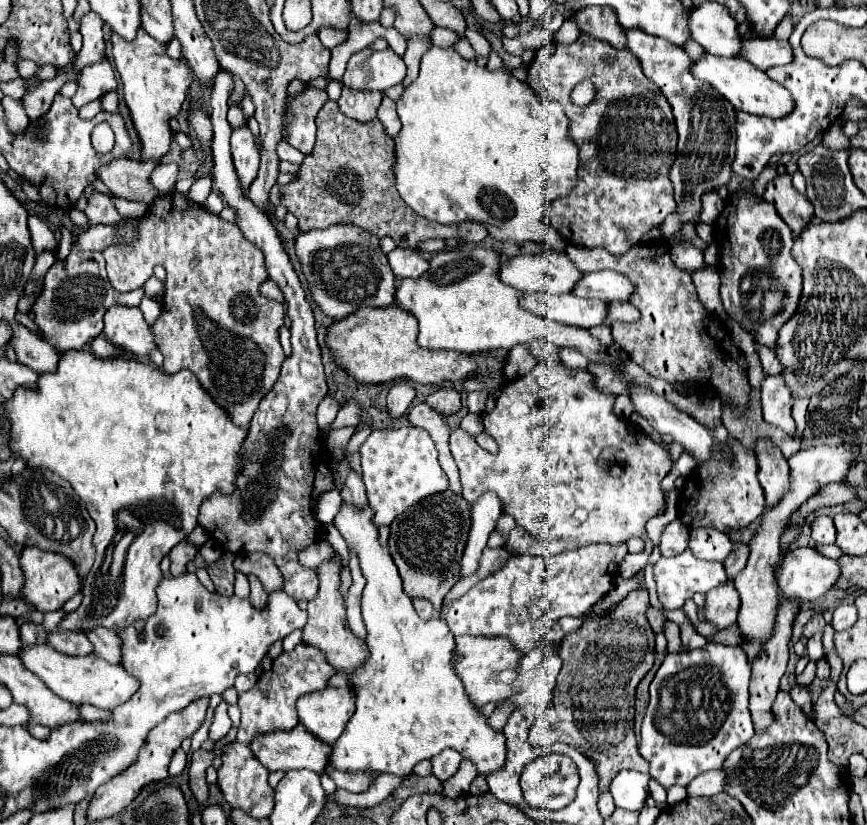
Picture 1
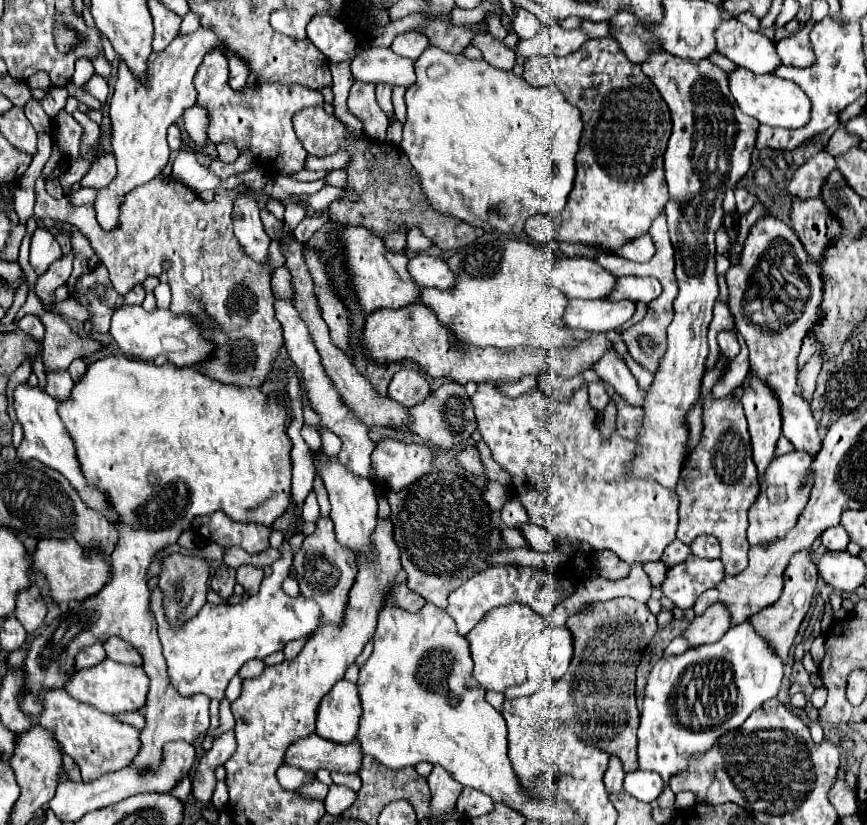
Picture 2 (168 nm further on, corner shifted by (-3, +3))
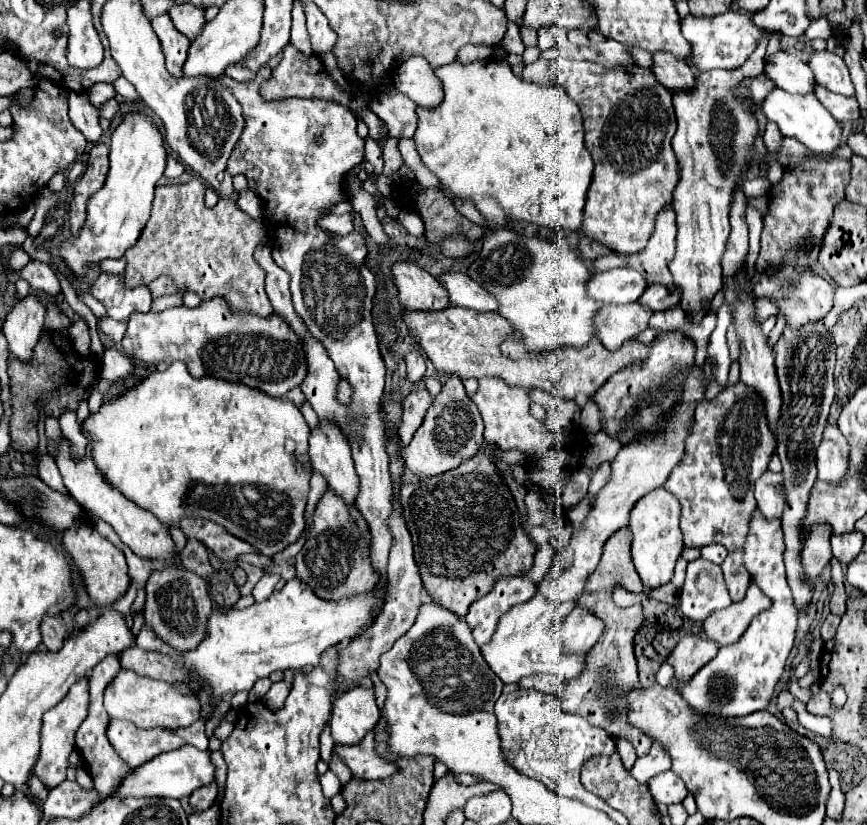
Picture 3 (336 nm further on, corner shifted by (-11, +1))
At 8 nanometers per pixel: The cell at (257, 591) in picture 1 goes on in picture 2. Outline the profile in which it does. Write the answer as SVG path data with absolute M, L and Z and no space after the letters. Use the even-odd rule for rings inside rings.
M241 565L237 569L237 583L241 583L249 595L255 595L255 591L259 591L261 581L263 581L261 569L255 569L251 565Z

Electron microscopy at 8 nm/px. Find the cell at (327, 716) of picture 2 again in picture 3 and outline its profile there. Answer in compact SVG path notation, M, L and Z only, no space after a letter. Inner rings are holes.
M353 687L339 695L331 711L331 737L341 745L359 743L379 721L379 707L373 689Z

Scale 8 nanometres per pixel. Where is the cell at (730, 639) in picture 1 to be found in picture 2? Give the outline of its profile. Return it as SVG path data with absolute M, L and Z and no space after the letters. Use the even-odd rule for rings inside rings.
M807 549L795 553L791 557L791 563L787 565L787 571L785 571L785 587L783 587L783 593L781 593L781 599L765 609L761 609L755 617L751 617L751 625L755 627L755 631L765 637L773 649L781 655L781 659L787 659L787 653L793 645L793 639L799 631L799 625L803 621L803 617L807 615L809 611L809 605L811 605L811 595L815 591L815 585L817 585L817 569L815 569L815 563L809 555Z

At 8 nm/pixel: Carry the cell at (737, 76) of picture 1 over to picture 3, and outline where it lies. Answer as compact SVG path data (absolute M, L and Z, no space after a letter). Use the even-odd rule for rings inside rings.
M773 89L761 103L761 111L765 113L767 121L777 123L783 137L795 137L801 143L805 143L813 153L831 153L839 147L841 137L841 125L831 117L831 113L819 103L819 99L811 93L799 95L799 93L787 93L783 89Z

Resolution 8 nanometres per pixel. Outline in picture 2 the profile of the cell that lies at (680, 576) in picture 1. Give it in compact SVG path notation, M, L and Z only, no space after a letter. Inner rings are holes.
M691 555L687 561L667 571L661 591L675 603L675 607L691 609L697 597L703 591L717 587L723 577L723 563L719 559L711 561Z

